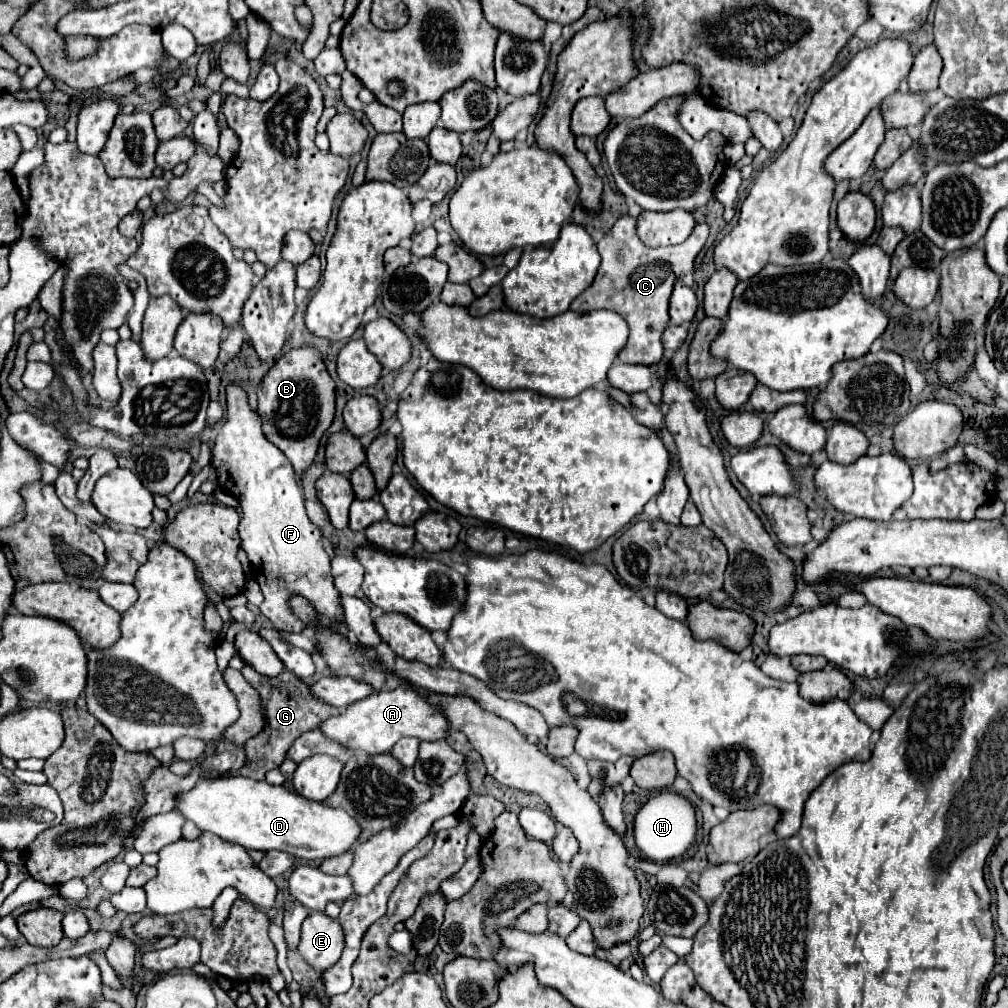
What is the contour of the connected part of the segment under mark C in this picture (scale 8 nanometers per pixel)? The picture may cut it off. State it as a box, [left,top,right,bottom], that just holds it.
[571,216,709,366]

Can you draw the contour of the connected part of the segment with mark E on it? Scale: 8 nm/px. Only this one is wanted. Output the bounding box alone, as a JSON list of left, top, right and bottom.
[299,912,343,972]

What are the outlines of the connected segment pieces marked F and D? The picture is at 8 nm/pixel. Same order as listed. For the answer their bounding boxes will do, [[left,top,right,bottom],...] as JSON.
[[211,382,339,632],[177,776,361,860]]

